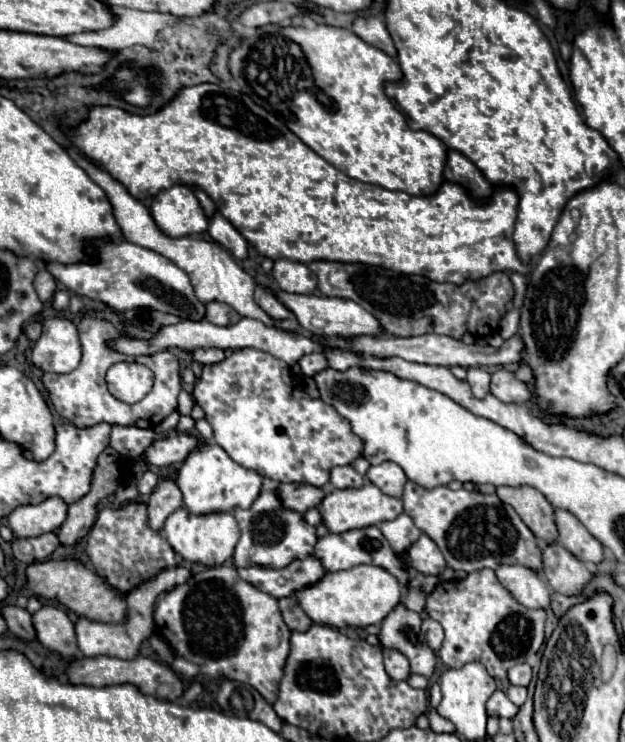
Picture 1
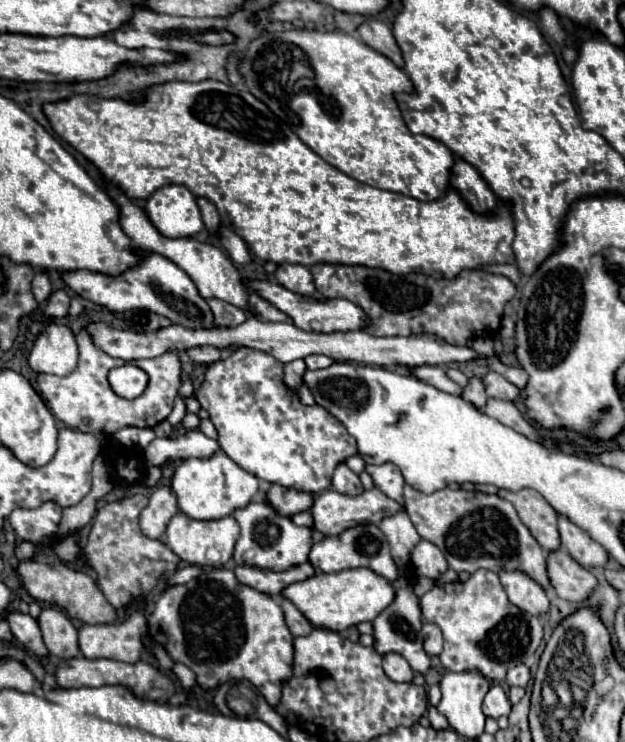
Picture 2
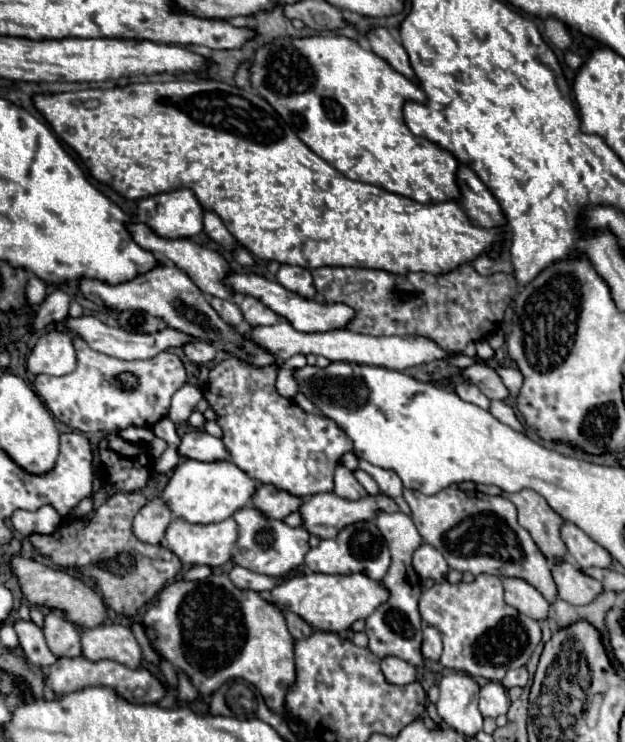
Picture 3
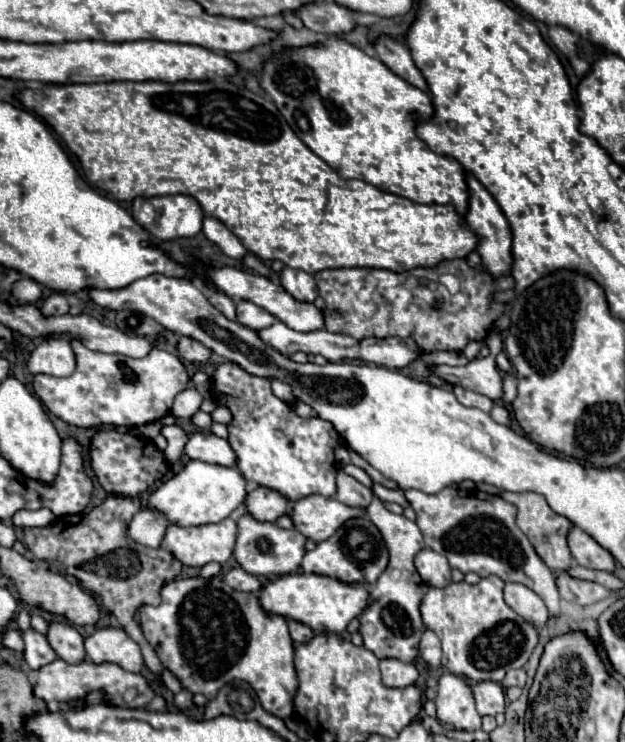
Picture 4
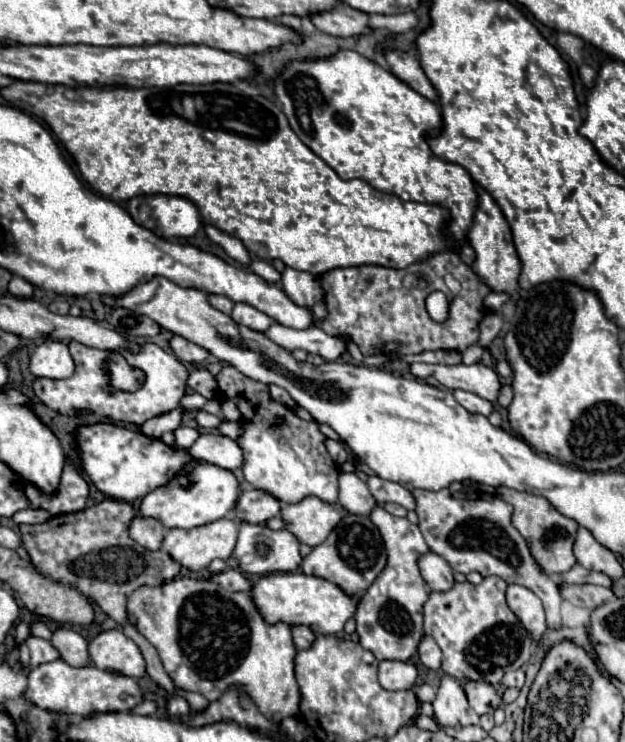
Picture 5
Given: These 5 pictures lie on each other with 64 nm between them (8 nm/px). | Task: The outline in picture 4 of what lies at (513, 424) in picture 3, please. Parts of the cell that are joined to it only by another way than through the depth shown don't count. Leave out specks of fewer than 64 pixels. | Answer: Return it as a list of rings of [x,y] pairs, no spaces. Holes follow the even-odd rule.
[[[494,404],[490,416],[492,416],[498,424],[504,424],[504,426],[510,426],[510,422],[512,422],[512,420],[510,420],[510,412],[508,412],[504,406],[500,406],[500,404]]]

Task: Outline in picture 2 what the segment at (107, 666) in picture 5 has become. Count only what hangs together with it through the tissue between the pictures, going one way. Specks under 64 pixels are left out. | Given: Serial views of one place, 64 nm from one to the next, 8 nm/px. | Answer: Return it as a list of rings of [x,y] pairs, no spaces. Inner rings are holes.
[[[142,600],[134,604],[132,618],[120,624],[82,624],[78,630],[80,650],[86,658],[114,658],[120,662],[136,662],[142,650],[142,638],[148,634],[148,620],[142,610]]]

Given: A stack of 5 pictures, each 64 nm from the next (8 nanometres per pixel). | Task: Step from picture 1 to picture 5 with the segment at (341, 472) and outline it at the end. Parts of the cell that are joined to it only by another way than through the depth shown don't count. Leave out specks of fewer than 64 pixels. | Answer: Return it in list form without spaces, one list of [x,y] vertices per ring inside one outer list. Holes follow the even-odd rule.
[[[340,474],[338,476],[340,494],[338,502],[352,514],[370,514],[370,506],[376,504],[374,496],[370,494],[366,482],[362,482],[356,474]]]

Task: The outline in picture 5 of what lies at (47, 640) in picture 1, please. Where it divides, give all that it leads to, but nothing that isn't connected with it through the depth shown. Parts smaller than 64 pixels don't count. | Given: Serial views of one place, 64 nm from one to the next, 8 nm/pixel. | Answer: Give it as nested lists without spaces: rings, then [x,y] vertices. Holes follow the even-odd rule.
[[[66,626],[56,628],[50,642],[60,652],[60,658],[64,662],[68,662],[70,666],[86,666],[86,664],[90,664],[88,642],[78,632],[74,632],[72,628],[66,628]]]

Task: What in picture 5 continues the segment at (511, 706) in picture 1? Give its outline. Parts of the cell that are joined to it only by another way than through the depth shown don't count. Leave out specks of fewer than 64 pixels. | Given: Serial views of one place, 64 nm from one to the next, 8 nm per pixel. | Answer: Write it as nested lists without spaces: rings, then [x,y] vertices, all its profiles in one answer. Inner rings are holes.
[[[466,682],[464,690],[470,706],[478,714],[494,714],[502,706],[502,696],[490,682]]]

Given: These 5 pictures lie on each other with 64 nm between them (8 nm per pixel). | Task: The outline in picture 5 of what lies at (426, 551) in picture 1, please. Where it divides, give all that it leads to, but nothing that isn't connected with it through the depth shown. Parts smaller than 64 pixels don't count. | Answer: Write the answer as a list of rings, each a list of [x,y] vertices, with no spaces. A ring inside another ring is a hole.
[[[434,552],[422,554],[418,560],[418,566],[420,566],[420,574],[430,590],[450,590],[450,586],[454,584],[452,568],[438,554],[434,554]]]

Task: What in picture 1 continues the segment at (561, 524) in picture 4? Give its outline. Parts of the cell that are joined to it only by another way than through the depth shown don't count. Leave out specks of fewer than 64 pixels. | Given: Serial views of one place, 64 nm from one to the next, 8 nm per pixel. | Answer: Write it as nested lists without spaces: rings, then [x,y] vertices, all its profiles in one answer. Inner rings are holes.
[[[498,486],[496,494],[518,512],[524,524],[542,542],[556,542],[558,532],[554,526],[554,508],[542,492],[532,486]]]

